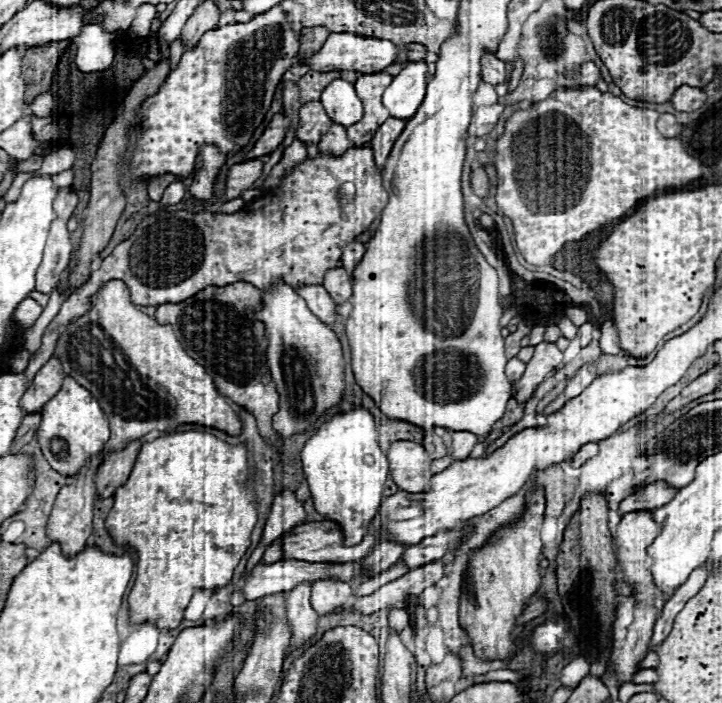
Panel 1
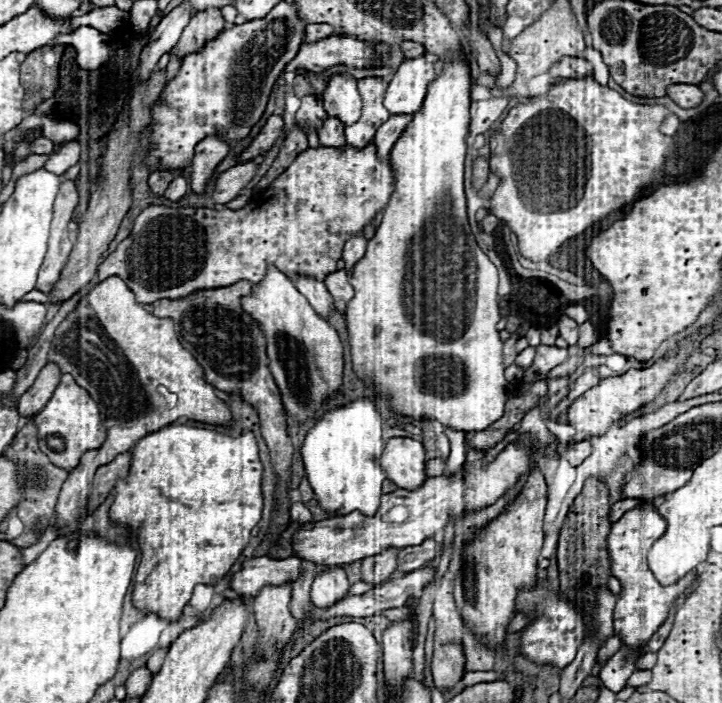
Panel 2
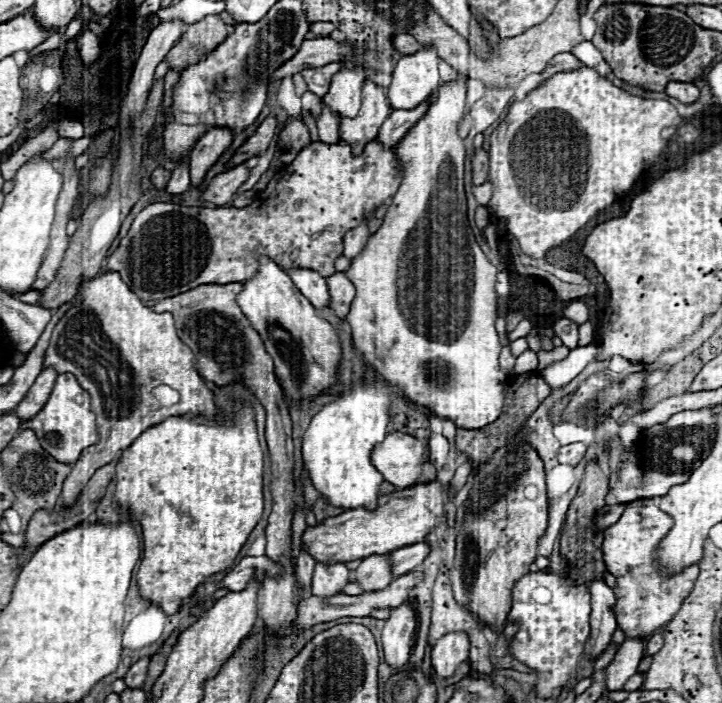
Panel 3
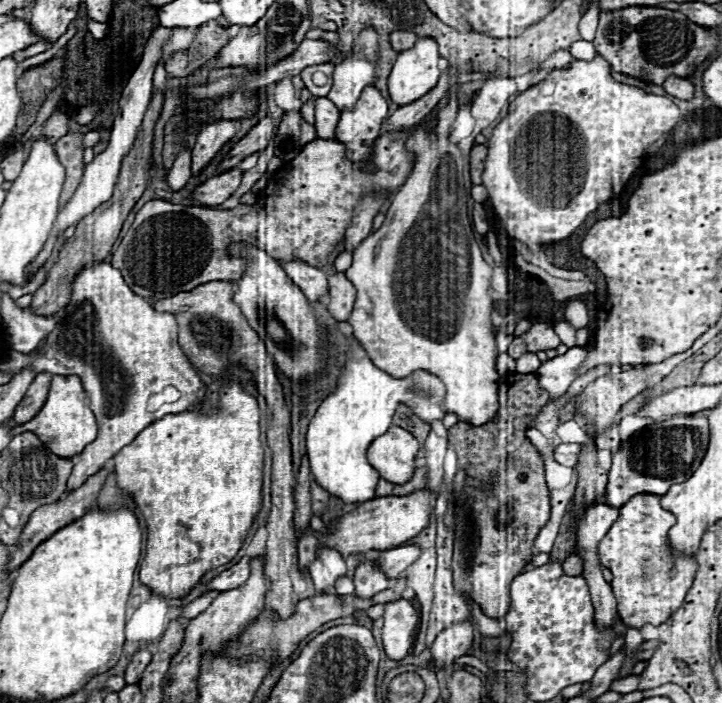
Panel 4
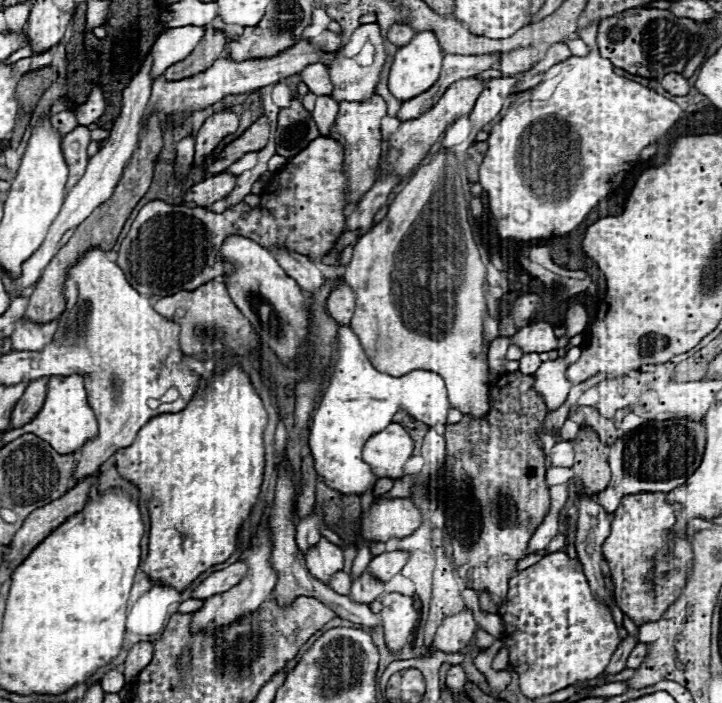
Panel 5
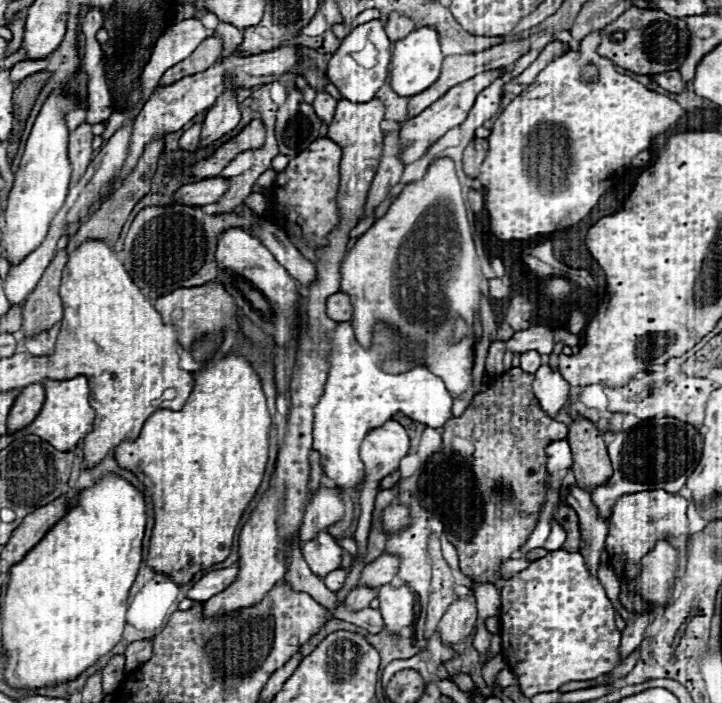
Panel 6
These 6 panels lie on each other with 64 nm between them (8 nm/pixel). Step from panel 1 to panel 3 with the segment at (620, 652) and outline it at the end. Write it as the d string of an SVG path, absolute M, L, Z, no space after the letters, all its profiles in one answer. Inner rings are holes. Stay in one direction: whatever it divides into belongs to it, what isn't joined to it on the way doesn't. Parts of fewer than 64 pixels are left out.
M640 498L628 504L620 520L604 530L604 562L610 574L616 576L616 622L624 630L626 638L648 638L654 630L668 624L670 618L680 610L684 598L690 594L698 568L690 570L690 584L668 584L668 578L662 578L654 568L654 550L658 542L672 528L672 518L664 514L654 500Z

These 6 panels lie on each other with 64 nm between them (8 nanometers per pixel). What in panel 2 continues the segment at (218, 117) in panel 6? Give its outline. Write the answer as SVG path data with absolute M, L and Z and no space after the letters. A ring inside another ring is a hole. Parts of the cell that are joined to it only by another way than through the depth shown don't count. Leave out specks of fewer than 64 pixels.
M204 138L196 146L196 154L190 166L190 188L196 194L204 194L208 188L208 182L216 170L216 166L226 158L228 154L228 144L222 142L220 138Z

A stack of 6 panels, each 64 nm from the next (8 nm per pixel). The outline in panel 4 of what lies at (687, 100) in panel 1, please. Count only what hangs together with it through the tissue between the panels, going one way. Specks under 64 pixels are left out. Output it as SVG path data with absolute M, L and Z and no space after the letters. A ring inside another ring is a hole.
M676 76L666 78L664 90L666 90L670 96L680 98L680 100L690 100L690 98L694 98L694 84L692 84L690 80L684 80L684 78L676 78Z

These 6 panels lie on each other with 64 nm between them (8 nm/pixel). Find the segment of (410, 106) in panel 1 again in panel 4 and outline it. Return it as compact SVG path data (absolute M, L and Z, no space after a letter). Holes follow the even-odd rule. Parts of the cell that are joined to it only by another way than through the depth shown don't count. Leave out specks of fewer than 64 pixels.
M418 38L414 48L398 54L388 76L388 92L394 104L406 106L432 90L440 78L438 44L432 38Z

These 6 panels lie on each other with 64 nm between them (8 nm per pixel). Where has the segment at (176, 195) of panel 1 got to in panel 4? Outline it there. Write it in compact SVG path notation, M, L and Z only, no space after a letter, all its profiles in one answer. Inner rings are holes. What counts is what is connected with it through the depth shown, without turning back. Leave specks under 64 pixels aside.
M184 148L178 154L178 158L174 160L174 166L168 172L168 186L178 192L178 190L182 190L188 184L190 176L192 176L190 174L190 150Z

